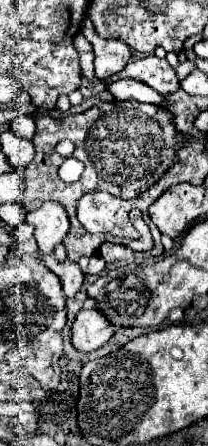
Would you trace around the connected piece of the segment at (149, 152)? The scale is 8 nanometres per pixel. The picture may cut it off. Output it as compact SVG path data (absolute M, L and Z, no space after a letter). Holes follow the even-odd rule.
M130 99L130 101L100 101L84 113L78 113L78 115L66 113L60 119L42 115L42 117L36 117L36 135L32 143L34 141L36 141L36 147L34 147L36 155L22 171L24 191L22 191L20 205L26 211L34 211L42 205L42 201L56 199L66 207L72 227L64 237L64 245L72 261L78 261L82 255L96 253L104 241L126 245L132 251L150 251L154 247L150 229L138 215L130 217L130 221L140 231L142 235L140 241L118 241L118 237L86 233L86 229L82 229L80 221L76 219L76 203L80 195L88 191L106 191L120 199L134 199L146 189L150 189L150 185L154 185L158 177L162 177L162 173L170 167L170 161L178 151L178 145L182 145L184 141L184 137L178 137L178 133L174 133L170 113L166 113L166 109L162 109L160 105L150 105L150 103L140 103ZM62 139L70 139L74 143L72 157L84 163L84 173L78 179L78 183L64 183L58 177L58 167L62 165L64 157L58 155L54 147Z

